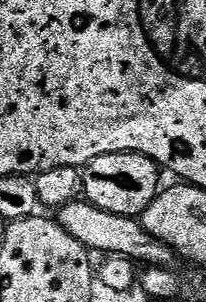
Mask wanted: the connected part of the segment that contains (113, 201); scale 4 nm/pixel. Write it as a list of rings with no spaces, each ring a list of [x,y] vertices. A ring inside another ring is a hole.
[[[109,153],[92,159],[81,170],[81,192],[85,200],[112,215],[141,218],[142,213],[158,198],[160,166],[143,153]]]

